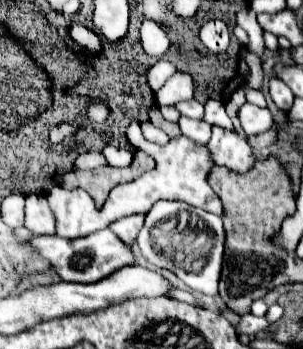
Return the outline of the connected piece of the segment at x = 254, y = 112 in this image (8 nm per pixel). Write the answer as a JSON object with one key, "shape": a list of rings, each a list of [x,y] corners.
{"shape":[[[245,103],[239,109],[237,117],[239,117],[239,123],[241,123],[245,135],[265,133],[271,127],[271,123],[273,123],[273,117],[271,117],[269,109],[261,109],[261,107],[251,105],[251,103]]]}

